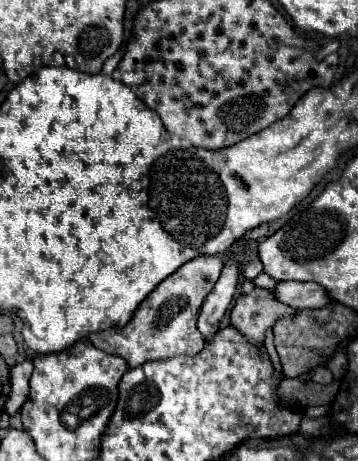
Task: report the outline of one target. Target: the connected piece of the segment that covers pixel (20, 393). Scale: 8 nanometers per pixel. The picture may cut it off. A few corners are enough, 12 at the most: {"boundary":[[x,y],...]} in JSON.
{"boundary":[[31,359],[10,370],[12,394],[4,408],[8,416],[20,410],[28,398]]}

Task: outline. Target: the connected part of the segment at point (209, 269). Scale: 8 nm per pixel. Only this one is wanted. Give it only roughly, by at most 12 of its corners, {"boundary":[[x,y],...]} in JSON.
{"boundary":[[220,256],[156,286],[132,320],[90,342],[136,368],[196,356]]}

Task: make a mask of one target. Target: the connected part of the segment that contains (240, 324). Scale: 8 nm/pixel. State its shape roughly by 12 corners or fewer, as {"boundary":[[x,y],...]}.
{"boundary":[[272,290],[238,296],[234,326],[260,354],[266,332],[296,308]]}

